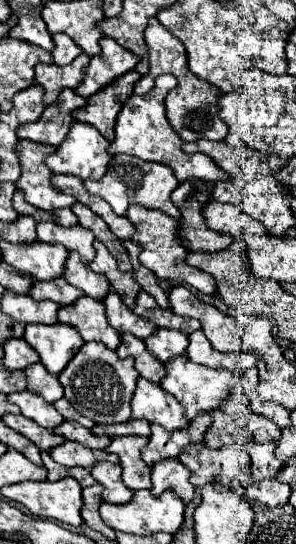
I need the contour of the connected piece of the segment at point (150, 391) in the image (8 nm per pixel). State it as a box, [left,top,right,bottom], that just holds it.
[130,378,188,432]

